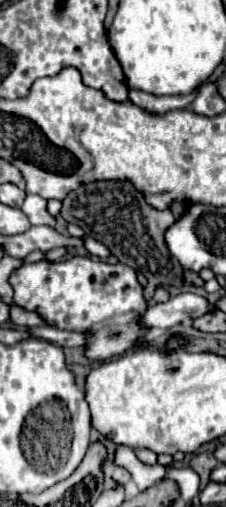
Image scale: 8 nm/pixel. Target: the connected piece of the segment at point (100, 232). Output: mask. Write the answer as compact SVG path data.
M95 180L81 184L65 196L61 216L67 222L79 224L87 236L109 246L119 262L143 272L149 280L147 288L155 290L161 284L183 284L183 268L171 258L163 240L165 228L175 220L171 206L165 210L153 208L129 180Z

